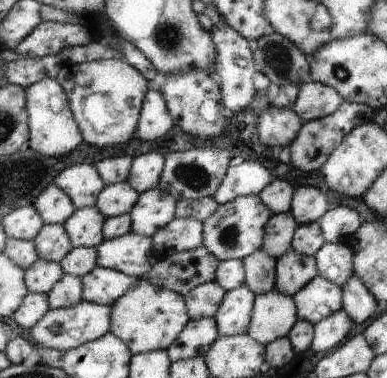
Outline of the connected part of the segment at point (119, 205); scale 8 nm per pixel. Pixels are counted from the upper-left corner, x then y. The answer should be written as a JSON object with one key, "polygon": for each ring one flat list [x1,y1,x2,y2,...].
{"polygon":[[127,180,108,185,100,195,98,206,109,218,132,213,139,202,140,193]]}

